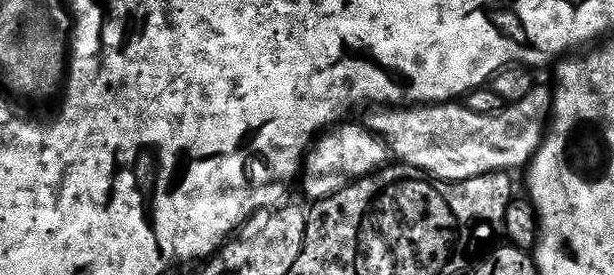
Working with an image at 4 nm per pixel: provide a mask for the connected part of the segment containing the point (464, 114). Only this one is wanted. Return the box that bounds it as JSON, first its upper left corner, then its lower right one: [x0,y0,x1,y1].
[365,85,552,183]

